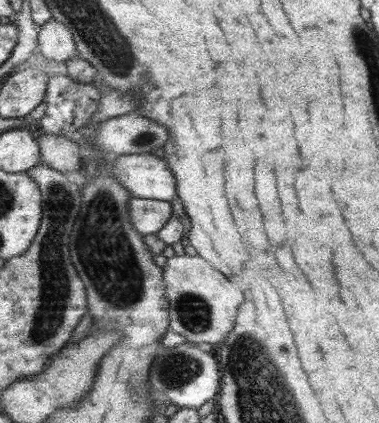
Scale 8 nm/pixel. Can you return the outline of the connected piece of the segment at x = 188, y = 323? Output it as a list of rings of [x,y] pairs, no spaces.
[[[186,253],[168,259],[165,276],[171,300],[171,330],[185,336],[190,343],[208,342],[215,347],[221,344],[234,328],[238,306],[244,302],[242,292],[198,255]]]

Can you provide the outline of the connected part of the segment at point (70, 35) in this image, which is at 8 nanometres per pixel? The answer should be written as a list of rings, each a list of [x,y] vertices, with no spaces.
[[[56,18],[42,25],[39,49],[39,57],[60,62],[60,68],[70,59],[80,56],[75,33],[67,24]]]

